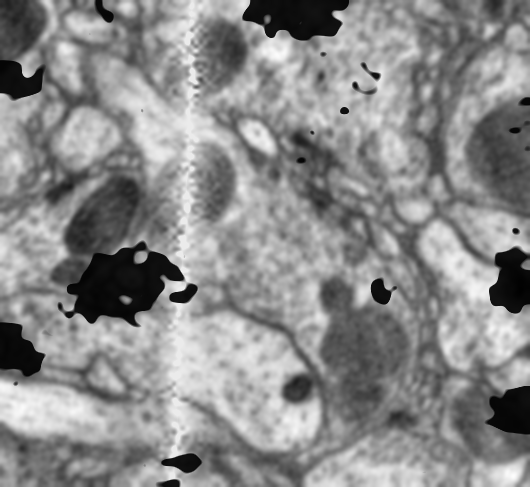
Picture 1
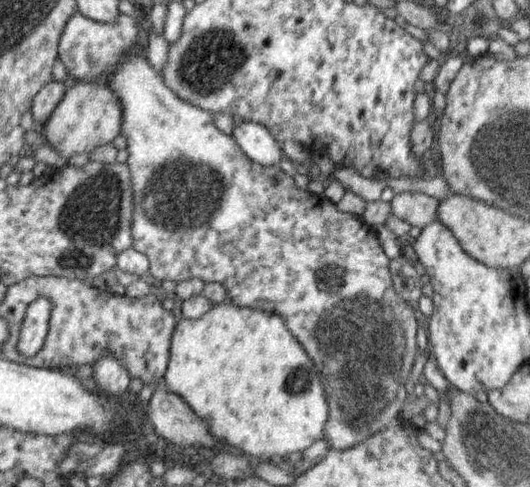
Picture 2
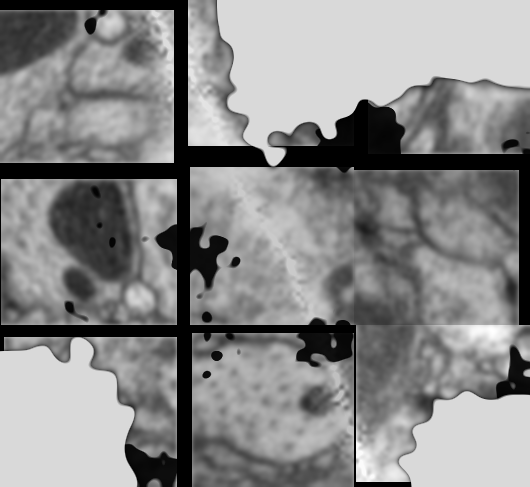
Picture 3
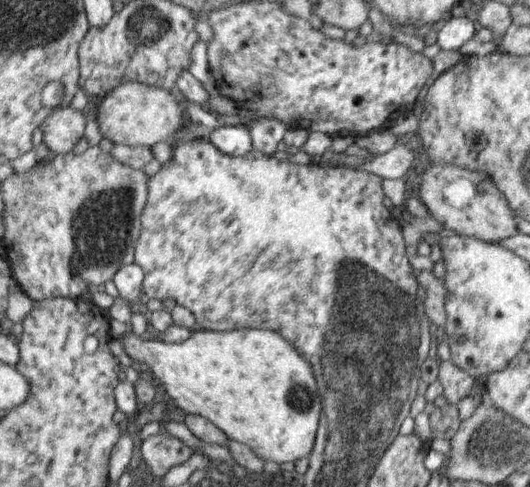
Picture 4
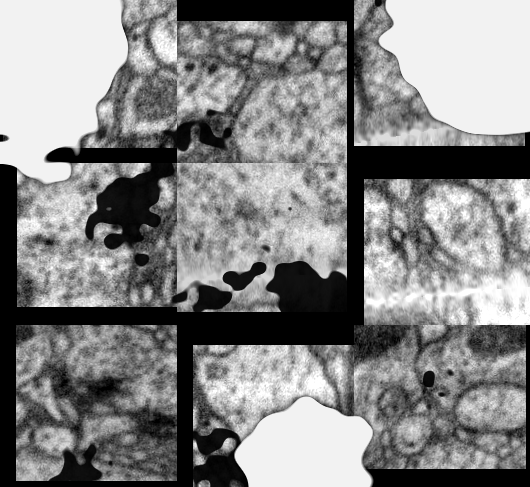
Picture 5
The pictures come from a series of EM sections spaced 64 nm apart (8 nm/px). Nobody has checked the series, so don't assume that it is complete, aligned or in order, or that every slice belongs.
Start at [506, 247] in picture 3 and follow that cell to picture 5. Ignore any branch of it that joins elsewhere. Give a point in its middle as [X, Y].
[463, 224]

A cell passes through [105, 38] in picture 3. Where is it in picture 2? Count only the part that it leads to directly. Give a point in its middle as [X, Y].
[95, 4]

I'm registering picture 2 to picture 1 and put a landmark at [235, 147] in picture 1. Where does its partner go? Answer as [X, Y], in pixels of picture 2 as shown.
[232, 159]

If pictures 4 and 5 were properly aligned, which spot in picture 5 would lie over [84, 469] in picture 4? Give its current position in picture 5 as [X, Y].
[99, 278]

